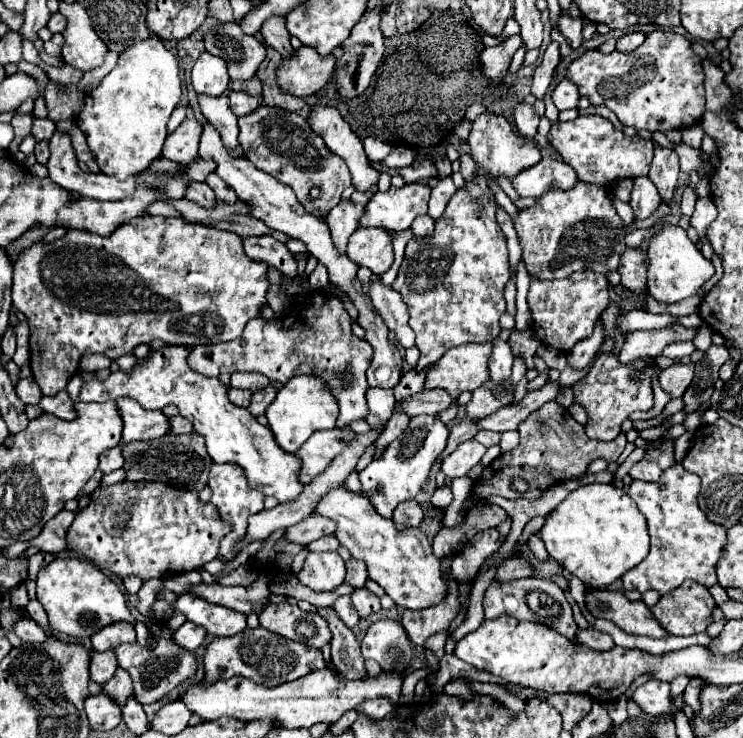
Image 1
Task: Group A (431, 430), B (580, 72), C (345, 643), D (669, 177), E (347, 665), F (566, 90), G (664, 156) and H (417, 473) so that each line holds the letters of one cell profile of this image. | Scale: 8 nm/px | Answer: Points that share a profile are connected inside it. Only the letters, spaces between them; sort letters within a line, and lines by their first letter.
A H
B
C E
D G
F

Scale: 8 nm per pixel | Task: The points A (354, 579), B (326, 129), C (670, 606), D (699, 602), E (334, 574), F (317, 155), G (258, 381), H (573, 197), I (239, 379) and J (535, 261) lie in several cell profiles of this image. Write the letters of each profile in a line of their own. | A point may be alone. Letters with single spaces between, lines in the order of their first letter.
A
B
C D
E
F
G I
H J

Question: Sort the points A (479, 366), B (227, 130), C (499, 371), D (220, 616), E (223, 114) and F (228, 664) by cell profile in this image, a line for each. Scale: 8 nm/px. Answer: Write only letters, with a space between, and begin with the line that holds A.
A
B E
C
D
F

